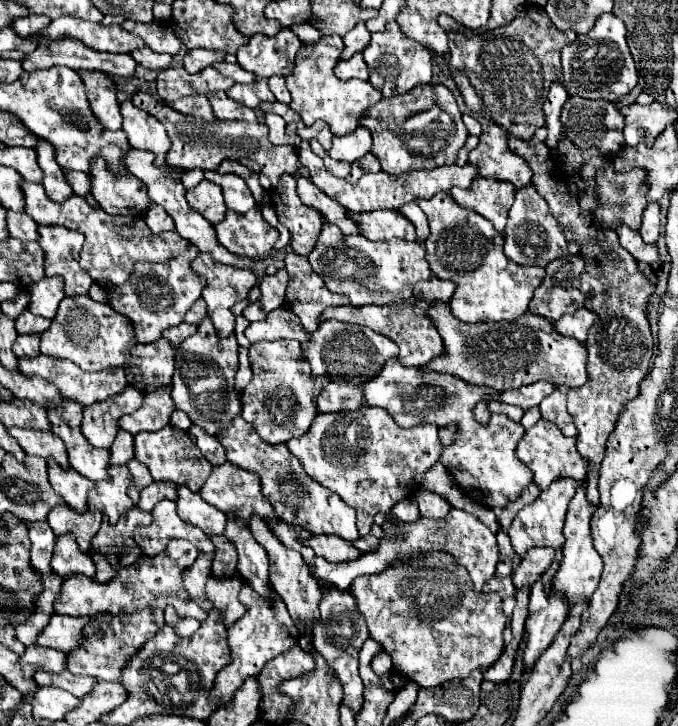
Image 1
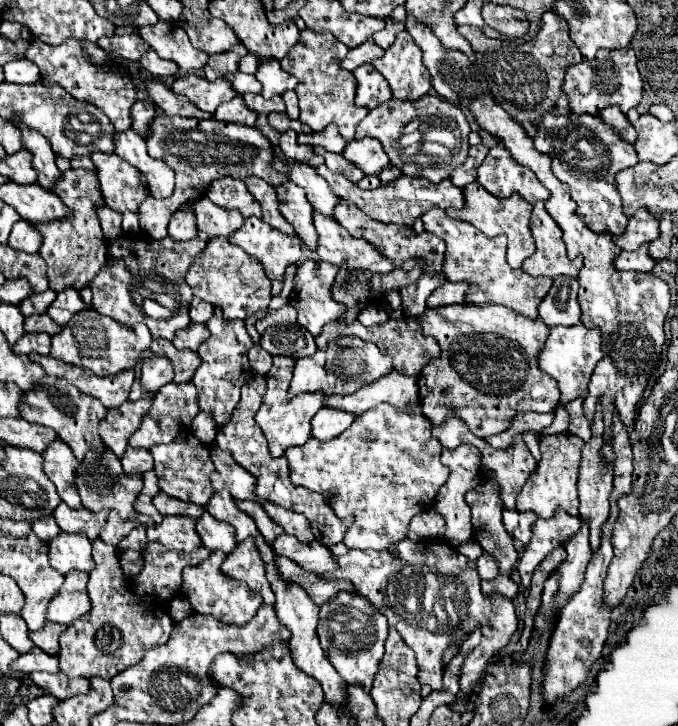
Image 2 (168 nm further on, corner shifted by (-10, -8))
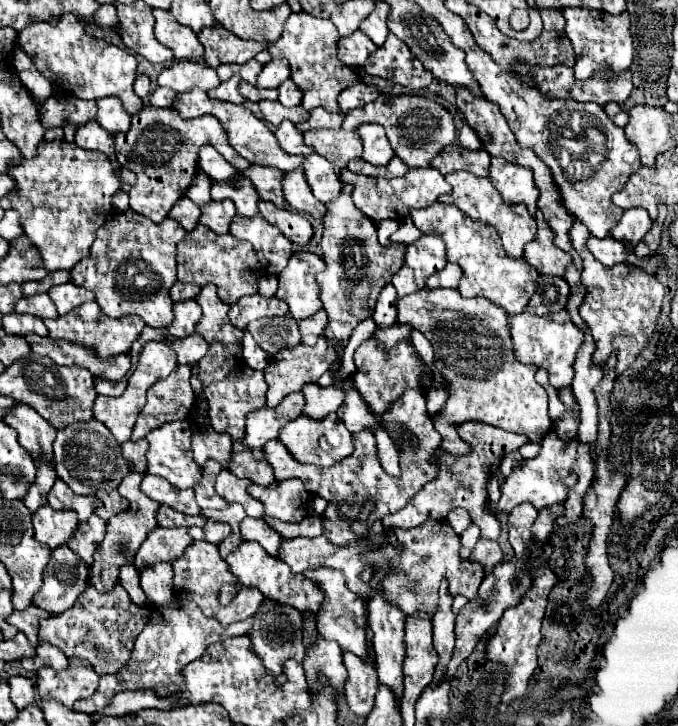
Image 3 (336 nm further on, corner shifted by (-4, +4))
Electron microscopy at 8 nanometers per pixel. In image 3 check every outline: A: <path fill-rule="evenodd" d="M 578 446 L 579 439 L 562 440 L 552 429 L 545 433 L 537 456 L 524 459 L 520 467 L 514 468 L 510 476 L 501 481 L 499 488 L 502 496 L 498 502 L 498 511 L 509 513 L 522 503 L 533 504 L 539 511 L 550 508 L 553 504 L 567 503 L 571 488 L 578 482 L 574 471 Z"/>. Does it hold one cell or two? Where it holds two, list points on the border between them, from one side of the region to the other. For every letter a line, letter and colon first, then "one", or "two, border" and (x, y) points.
A: one

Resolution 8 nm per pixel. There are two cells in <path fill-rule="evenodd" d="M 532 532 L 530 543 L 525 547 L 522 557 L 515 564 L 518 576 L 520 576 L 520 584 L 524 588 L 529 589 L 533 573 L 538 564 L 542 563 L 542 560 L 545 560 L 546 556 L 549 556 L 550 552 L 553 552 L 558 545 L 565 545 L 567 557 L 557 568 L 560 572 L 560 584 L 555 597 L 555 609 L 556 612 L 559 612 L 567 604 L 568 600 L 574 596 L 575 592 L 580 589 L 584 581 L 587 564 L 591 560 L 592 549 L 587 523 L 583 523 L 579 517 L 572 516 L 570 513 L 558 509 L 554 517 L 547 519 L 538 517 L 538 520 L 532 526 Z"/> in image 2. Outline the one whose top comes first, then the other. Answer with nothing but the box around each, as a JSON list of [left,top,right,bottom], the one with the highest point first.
[[515,509,581,589],[555,522,592,612]]

